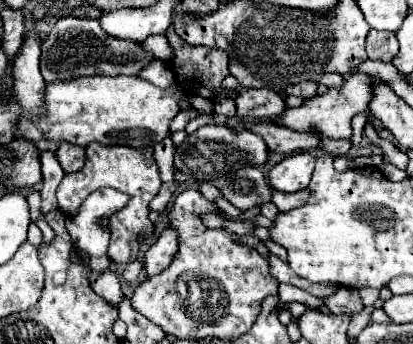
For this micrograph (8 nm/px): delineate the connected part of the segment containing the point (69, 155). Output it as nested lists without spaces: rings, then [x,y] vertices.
[[[60,143],[58,151],[56,151],[56,159],[60,161],[60,165],[66,173],[78,171],[84,165],[84,149],[78,145],[72,145],[72,143]]]

